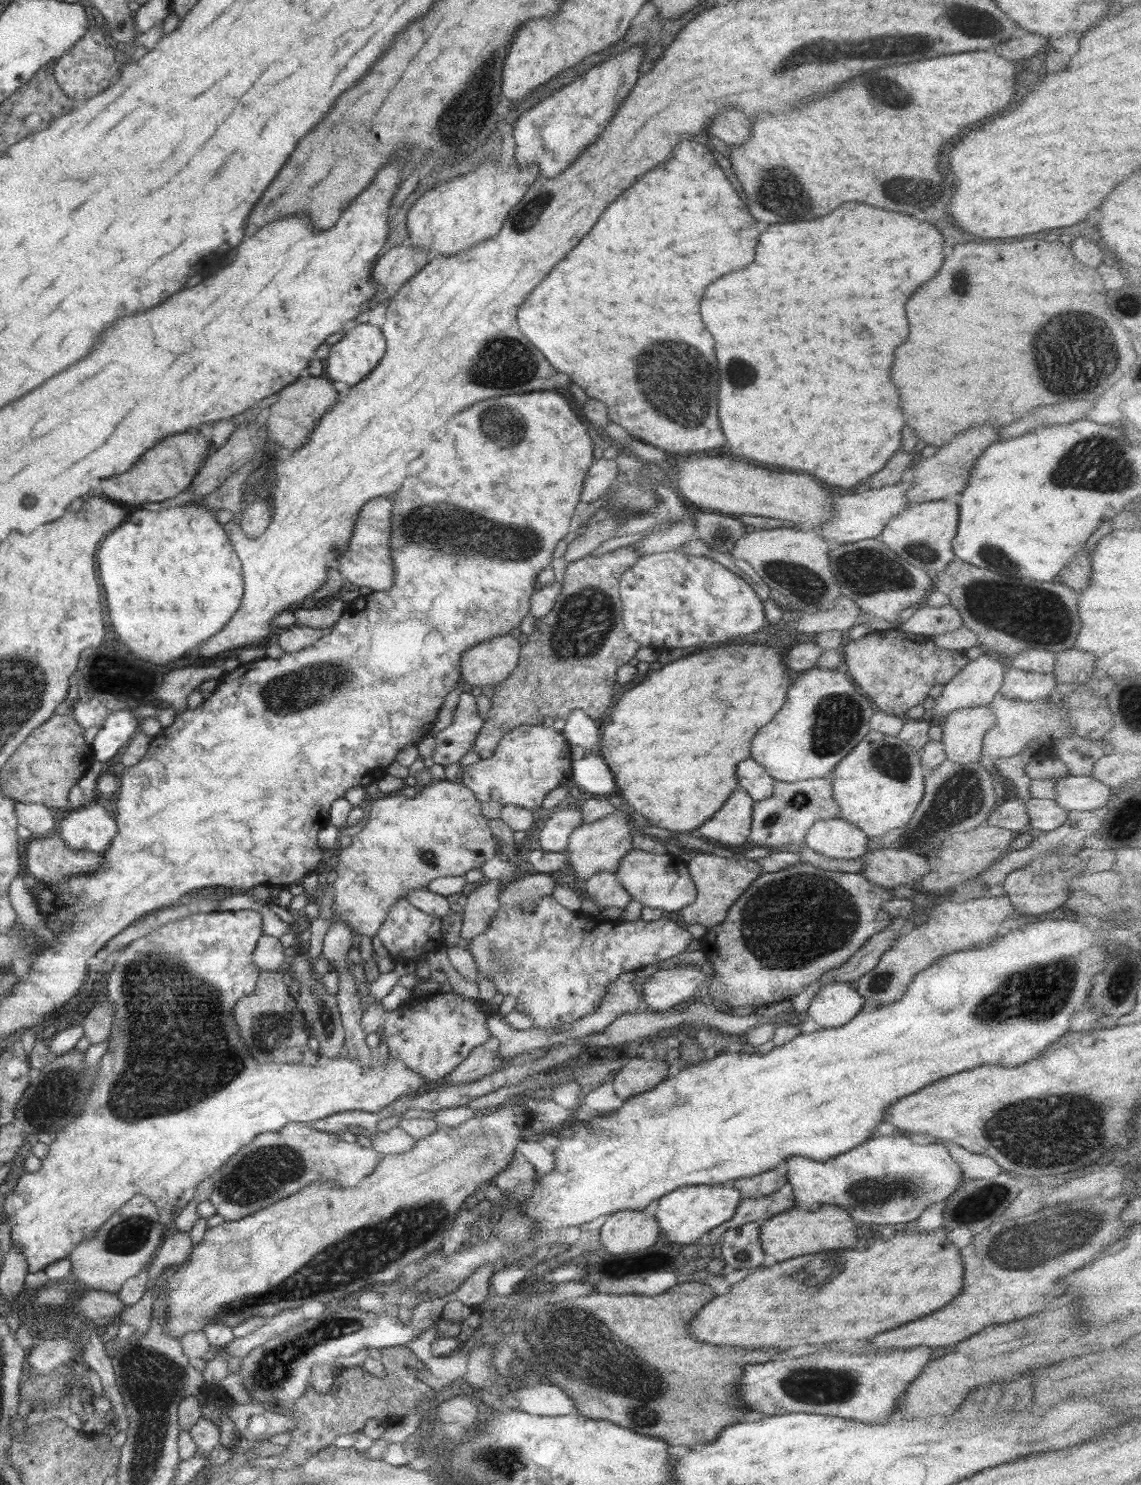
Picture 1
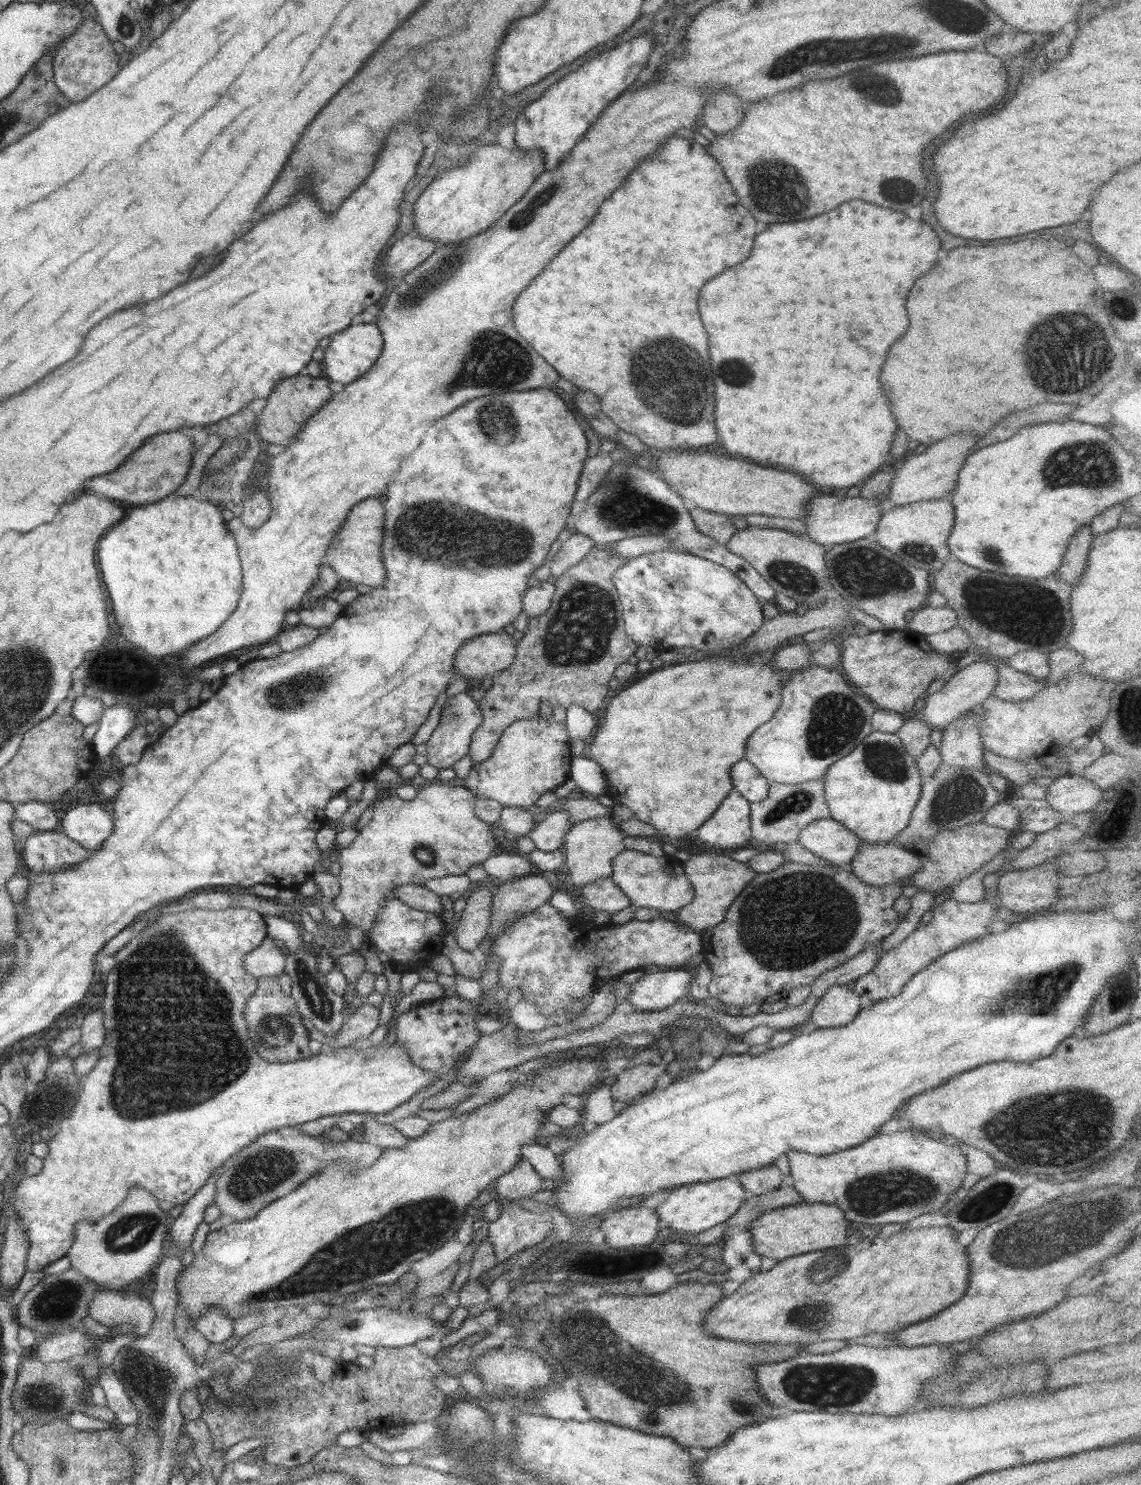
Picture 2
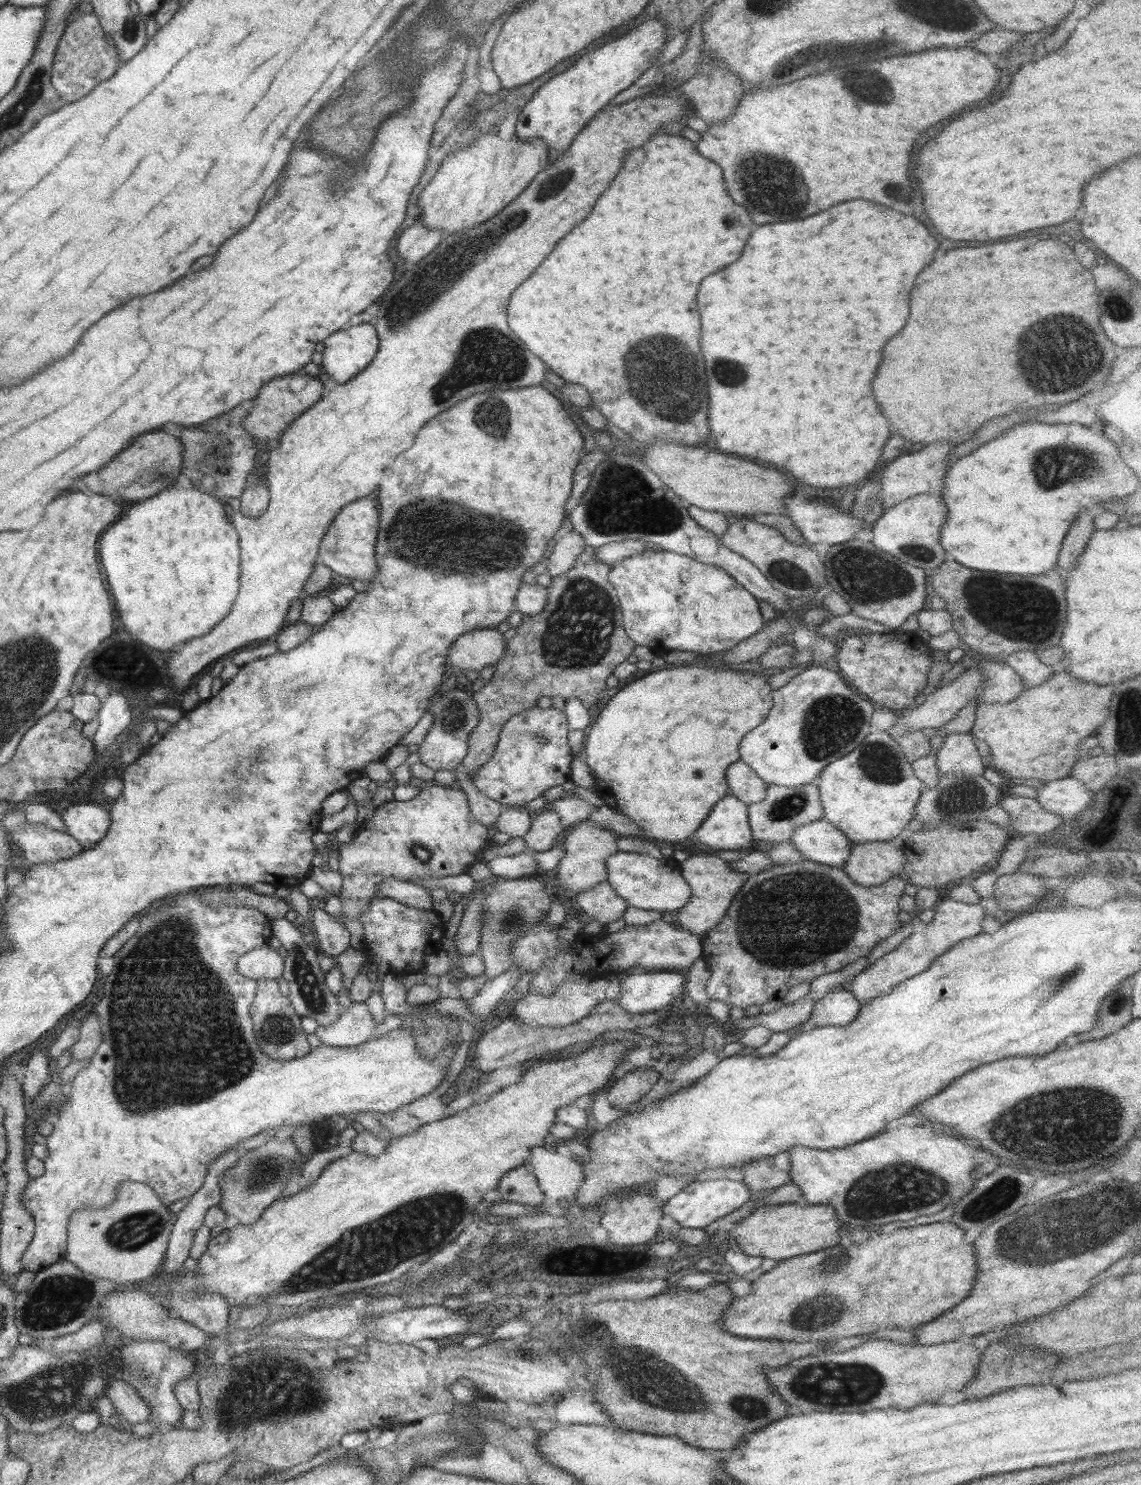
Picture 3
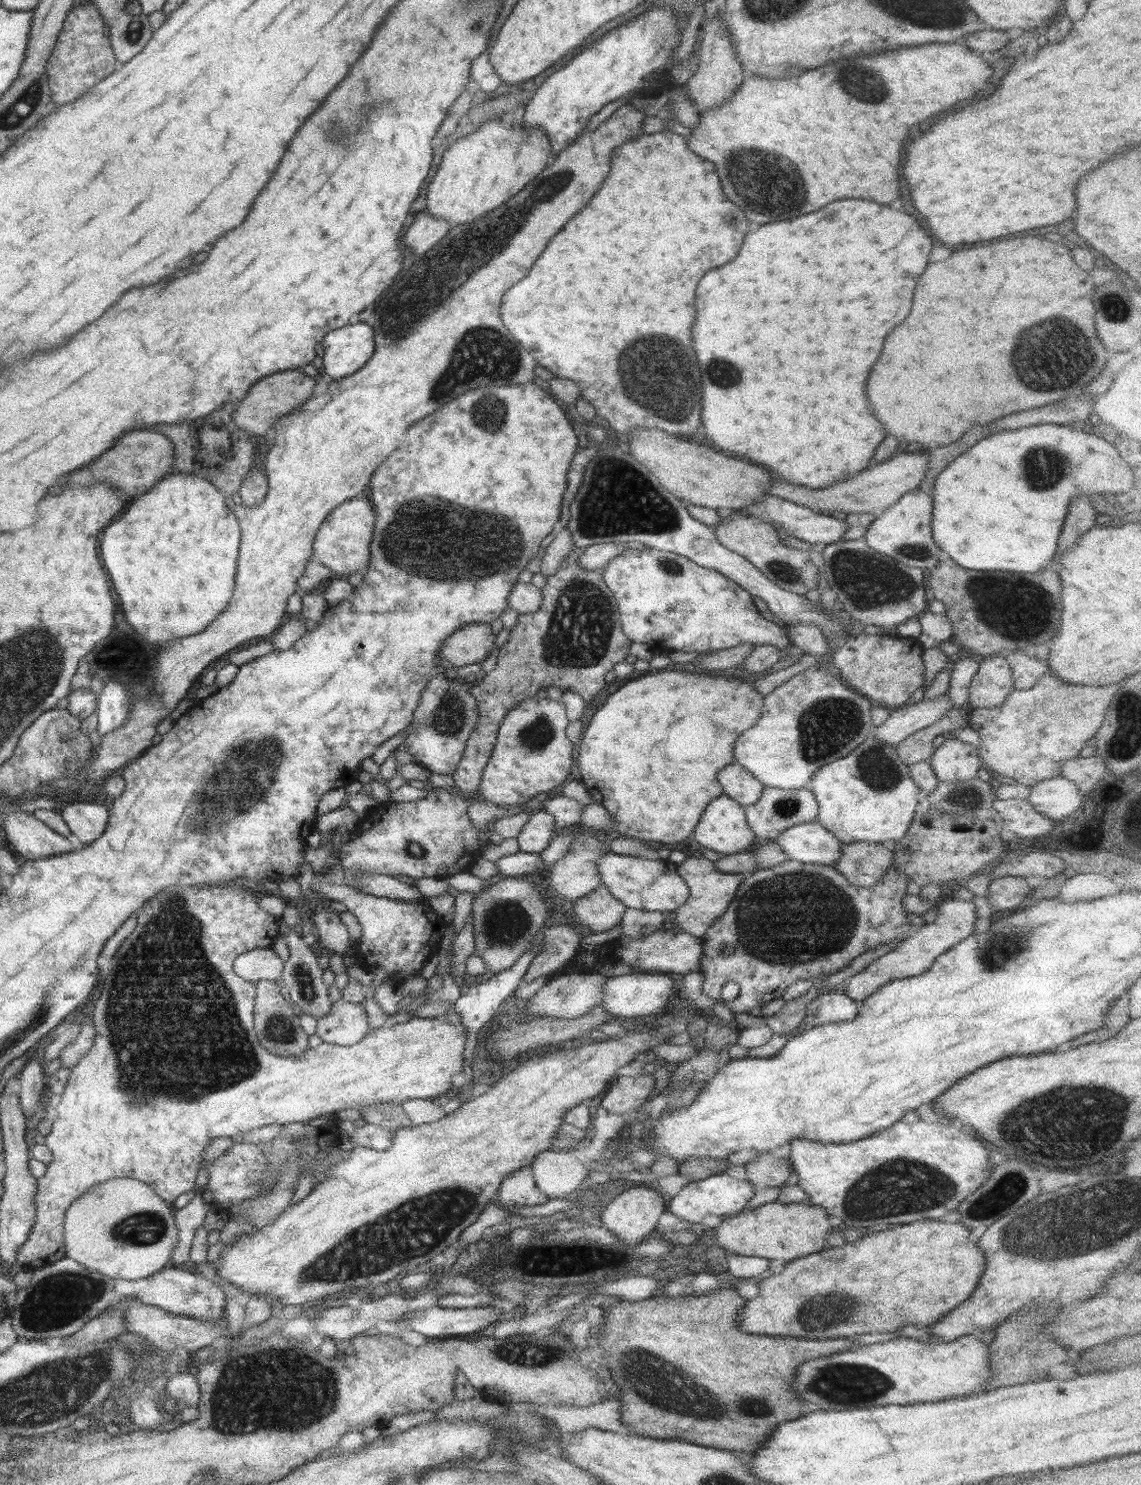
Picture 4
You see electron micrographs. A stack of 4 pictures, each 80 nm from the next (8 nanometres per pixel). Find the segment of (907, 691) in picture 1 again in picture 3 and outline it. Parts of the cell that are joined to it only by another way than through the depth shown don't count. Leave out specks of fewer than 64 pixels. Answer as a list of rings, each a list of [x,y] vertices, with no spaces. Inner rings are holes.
[[[897,631],[862,635],[847,632],[841,637],[835,659],[842,674],[859,693],[866,694],[877,707],[896,712],[915,706],[914,698],[918,693],[929,690],[931,651],[921,633]]]

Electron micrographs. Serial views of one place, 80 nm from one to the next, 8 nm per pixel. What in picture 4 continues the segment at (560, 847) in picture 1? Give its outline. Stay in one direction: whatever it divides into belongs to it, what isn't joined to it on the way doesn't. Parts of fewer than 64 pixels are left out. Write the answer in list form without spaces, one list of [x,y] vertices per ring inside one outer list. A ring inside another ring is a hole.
[[[541,808],[533,811],[522,833],[516,837],[519,850],[526,853],[542,853],[542,850],[552,841],[554,831],[558,829],[555,827],[552,814]]]

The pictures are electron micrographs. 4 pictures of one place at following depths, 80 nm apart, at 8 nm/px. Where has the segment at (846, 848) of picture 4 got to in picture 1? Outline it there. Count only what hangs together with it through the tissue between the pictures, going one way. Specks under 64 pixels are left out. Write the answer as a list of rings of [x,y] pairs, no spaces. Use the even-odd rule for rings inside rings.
[[[877,848],[866,852],[862,876],[875,885],[888,889],[910,886],[931,871],[926,856],[900,848]]]

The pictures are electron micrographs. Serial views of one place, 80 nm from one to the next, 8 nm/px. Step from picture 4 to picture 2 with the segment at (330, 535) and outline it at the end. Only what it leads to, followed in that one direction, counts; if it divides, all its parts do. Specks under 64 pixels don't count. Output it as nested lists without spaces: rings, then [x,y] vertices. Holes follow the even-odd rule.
[[[368,498],[356,504],[348,513],[337,535],[331,540],[331,545],[325,554],[326,560],[319,568],[318,580],[307,592],[307,598],[315,600],[338,589],[339,579],[354,583],[354,586],[361,584],[372,587],[372,589],[384,587],[386,573],[381,553],[383,534],[384,506],[382,502],[376,498]]]

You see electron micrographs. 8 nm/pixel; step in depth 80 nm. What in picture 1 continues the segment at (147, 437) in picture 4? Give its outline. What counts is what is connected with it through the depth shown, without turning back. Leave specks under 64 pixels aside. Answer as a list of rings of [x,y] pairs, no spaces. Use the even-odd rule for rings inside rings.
[[[199,431],[171,434],[158,445],[146,451],[124,474],[116,474],[102,480],[102,492],[111,500],[128,504],[162,502],[184,492],[197,475],[200,464],[207,459],[211,442]]]

